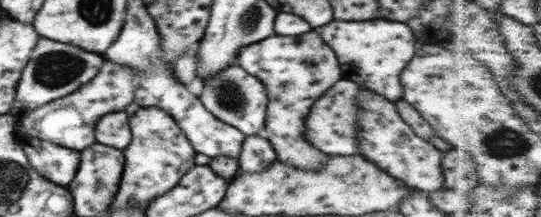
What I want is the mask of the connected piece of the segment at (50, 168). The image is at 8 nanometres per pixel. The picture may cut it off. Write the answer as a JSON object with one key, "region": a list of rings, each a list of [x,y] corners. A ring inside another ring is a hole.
{"region":[[[32,136],[26,139],[23,149],[30,165],[42,177],[58,185],[68,185],[78,171],[80,151],[60,147],[58,144]]]}

